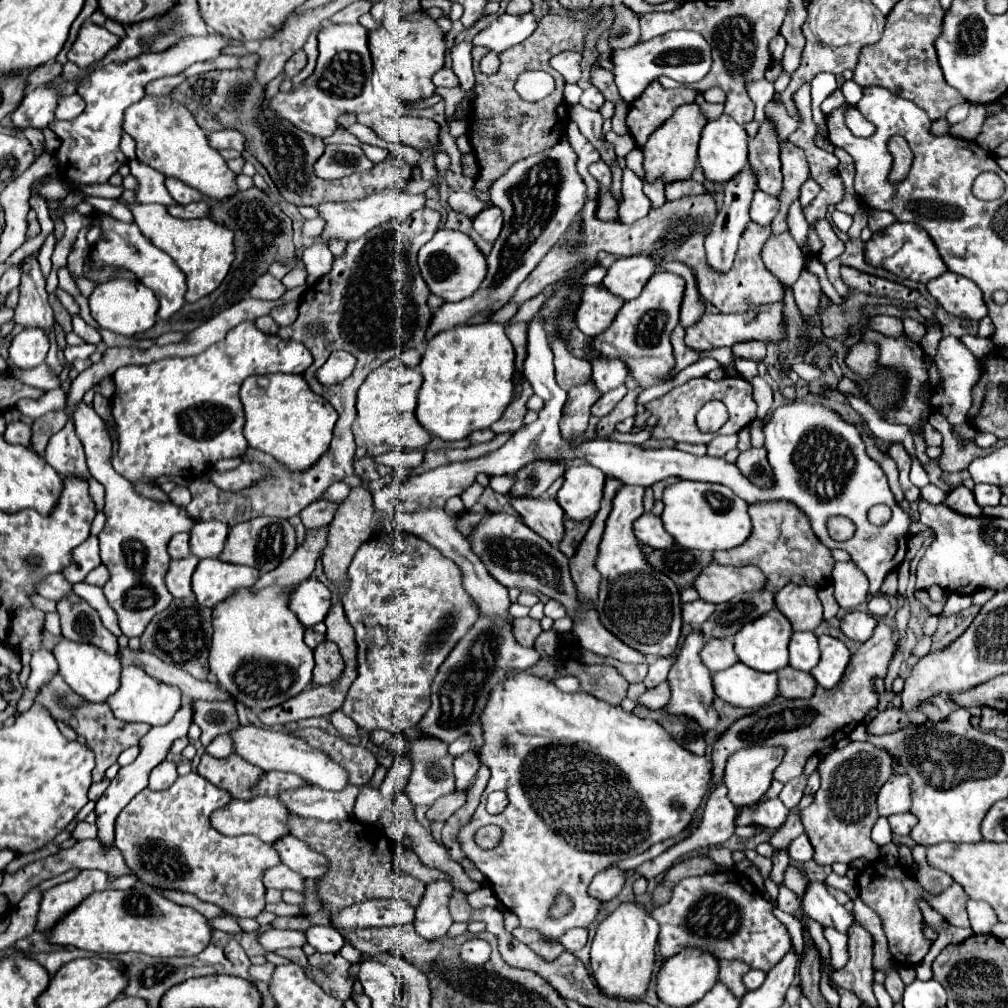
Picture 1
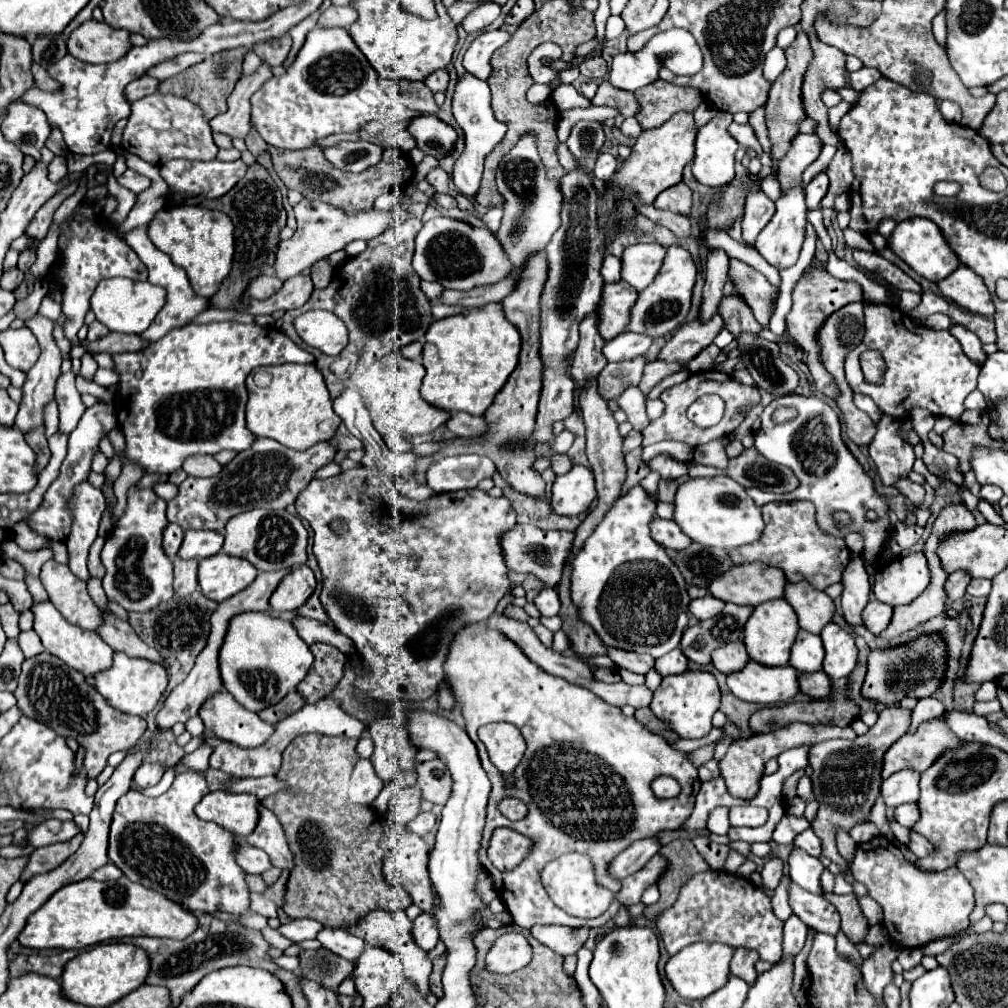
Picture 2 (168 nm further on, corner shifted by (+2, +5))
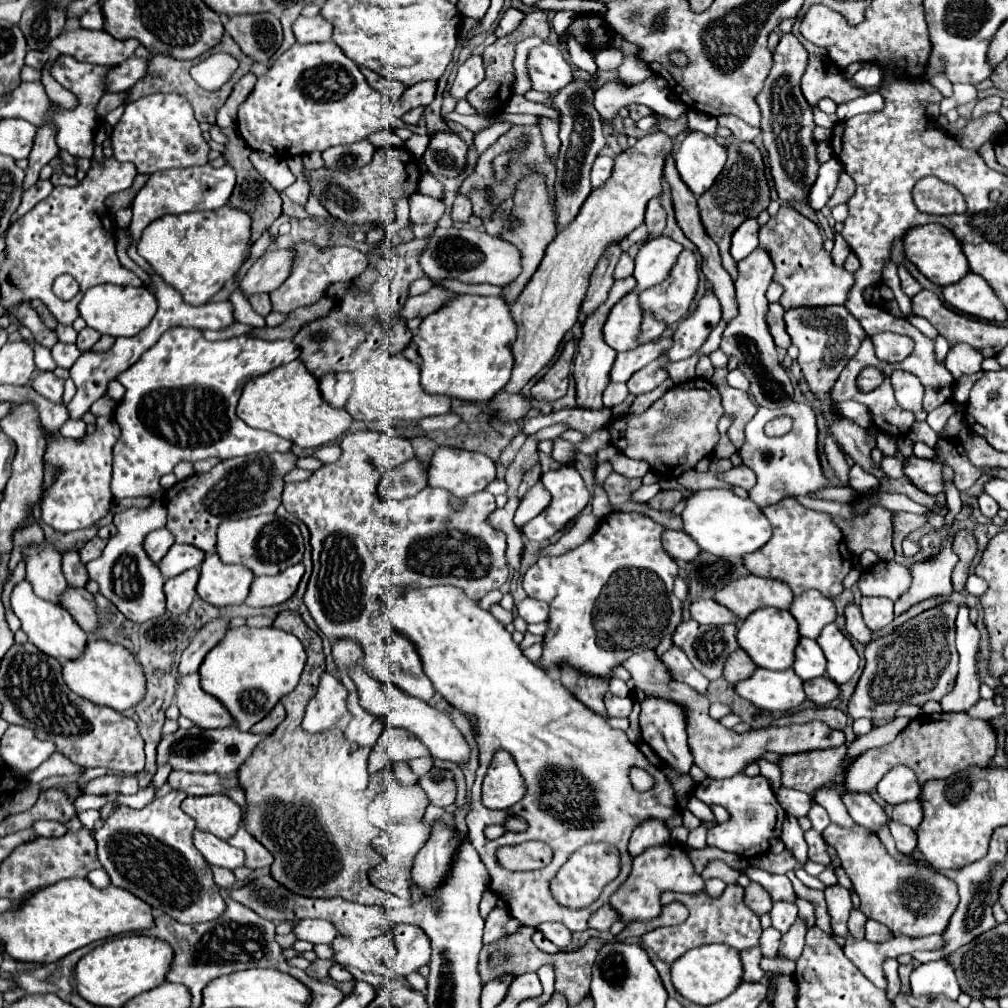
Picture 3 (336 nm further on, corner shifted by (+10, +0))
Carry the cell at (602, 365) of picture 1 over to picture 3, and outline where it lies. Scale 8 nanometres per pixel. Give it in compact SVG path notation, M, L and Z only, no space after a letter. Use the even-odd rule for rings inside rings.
M651 310L645 312L645 318L643 318L643 324L641 324L641 344L643 342L651 342L651 340L657 340L663 332L667 330L667 324L659 322L655 318L655 314Z

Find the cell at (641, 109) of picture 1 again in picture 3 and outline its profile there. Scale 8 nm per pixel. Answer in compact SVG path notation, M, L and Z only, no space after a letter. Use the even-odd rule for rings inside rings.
M683 114L681 118L677 120L669 120L665 116L657 116L659 122L657 122L657 130L663 130L665 134L669 134L671 138L675 138L677 134L681 134L685 128L687 128L687 116Z

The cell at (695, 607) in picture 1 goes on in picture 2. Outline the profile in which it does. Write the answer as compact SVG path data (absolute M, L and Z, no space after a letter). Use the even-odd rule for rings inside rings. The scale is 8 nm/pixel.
M705 595L701 599L693 599L689 603L689 613L693 613L697 619L709 619L717 615L723 609L723 601L715 599L713 595Z

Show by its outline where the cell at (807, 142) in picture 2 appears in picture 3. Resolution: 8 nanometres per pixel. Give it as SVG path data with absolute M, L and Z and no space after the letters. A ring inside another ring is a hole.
M781 208L779 214L759 230L759 242L761 248L769 252L775 266L773 280L785 288L779 300L785 310L793 308L795 304L827 306L833 302L843 304L843 300L847 300L847 292L855 282L853 274L833 264L831 252L823 248L823 238L817 224L801 216L797 210Z

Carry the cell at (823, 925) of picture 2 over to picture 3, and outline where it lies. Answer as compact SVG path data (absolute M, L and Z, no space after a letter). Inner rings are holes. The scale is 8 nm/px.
M751 864L743 872L749 876L749 880L761 884L771 894L773 900L795 900L795 892L793 892L793 886L787 876L769 874L769 872L765 872L757 866L751 866Z

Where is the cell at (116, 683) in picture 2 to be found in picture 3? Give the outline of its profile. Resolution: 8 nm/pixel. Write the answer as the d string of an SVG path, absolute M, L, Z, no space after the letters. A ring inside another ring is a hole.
M89 638L79 658L61 662L61 674L65 684L77 696L83 696L85 700L91 700L99 706L109 706L117 712L123 712L135 706L145 696L143 672L135 662L135 658L131 656L131 652L119 644L111 644L101 638Z

